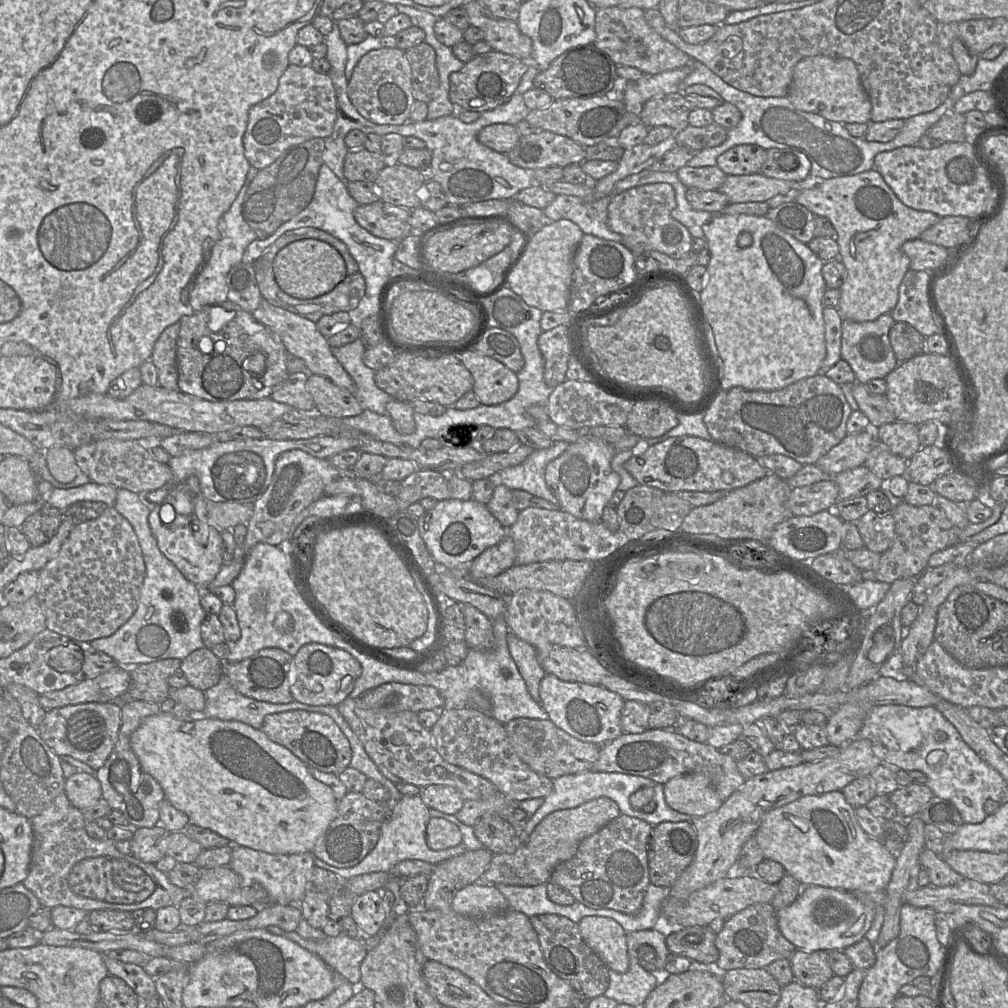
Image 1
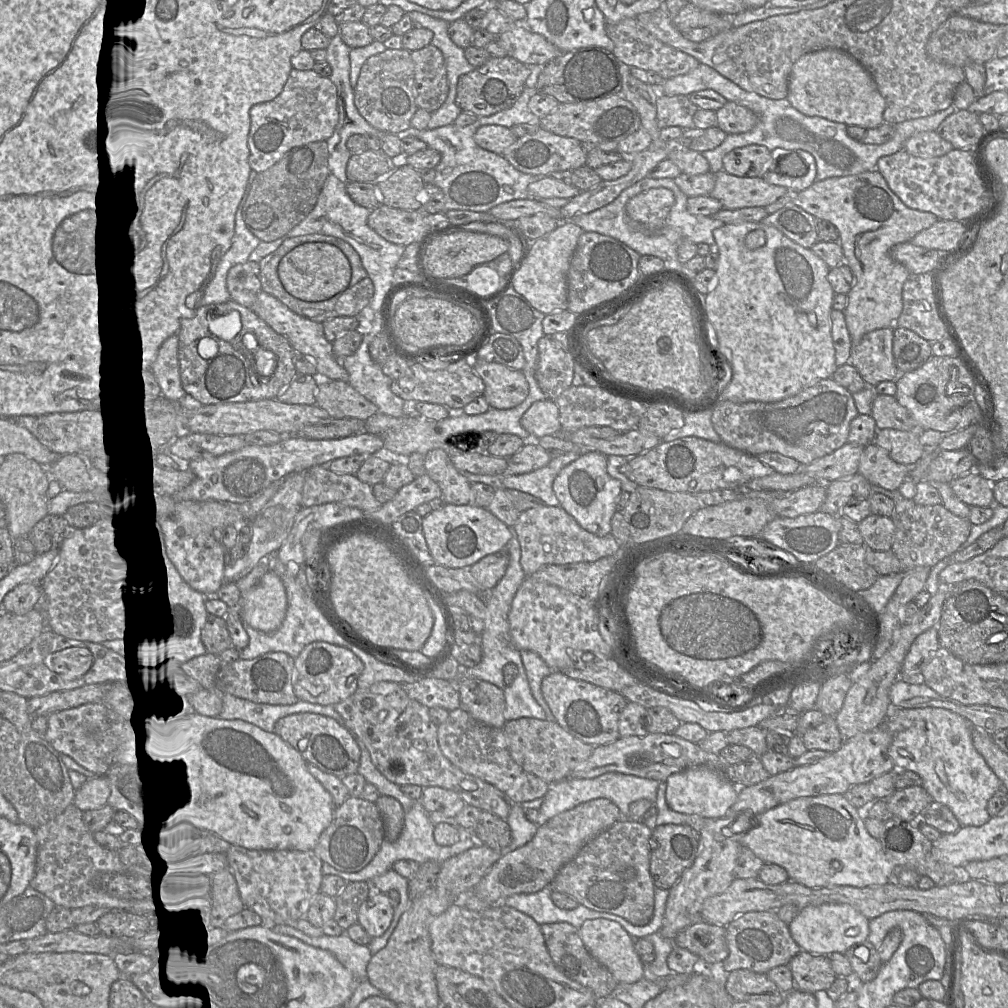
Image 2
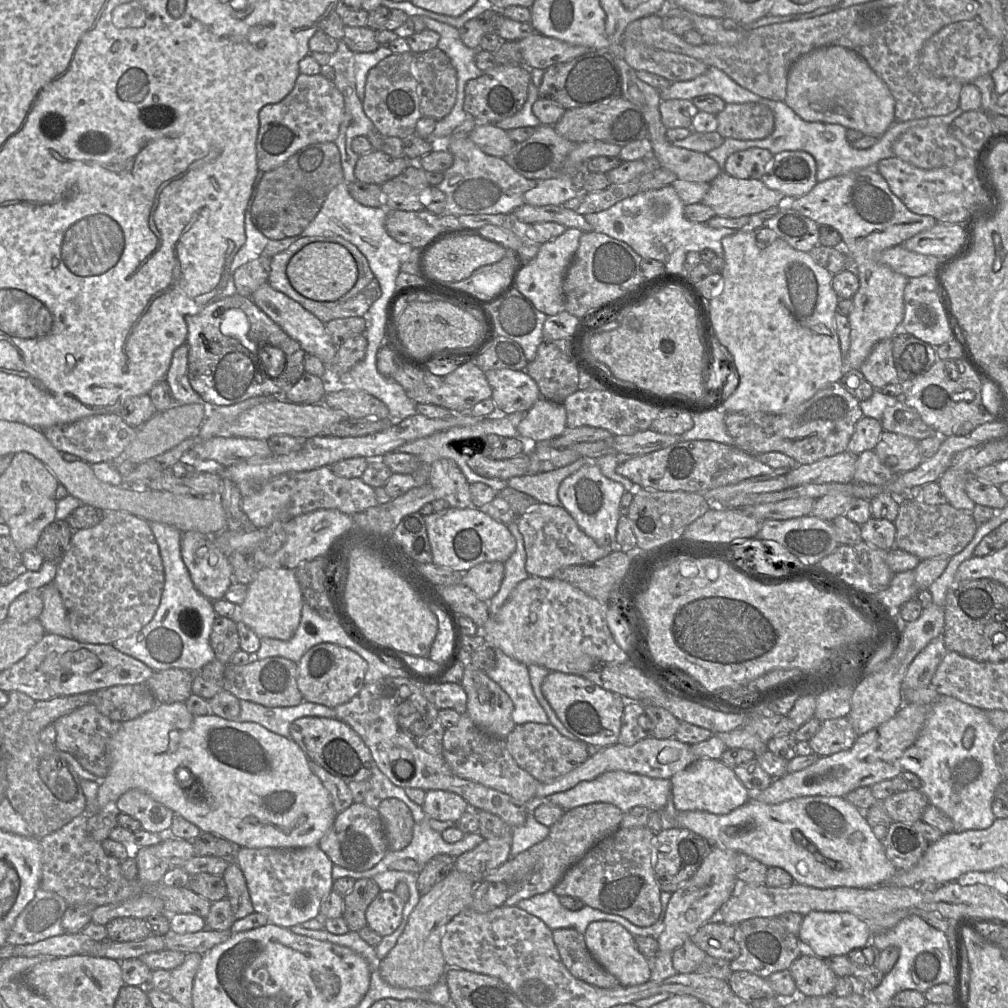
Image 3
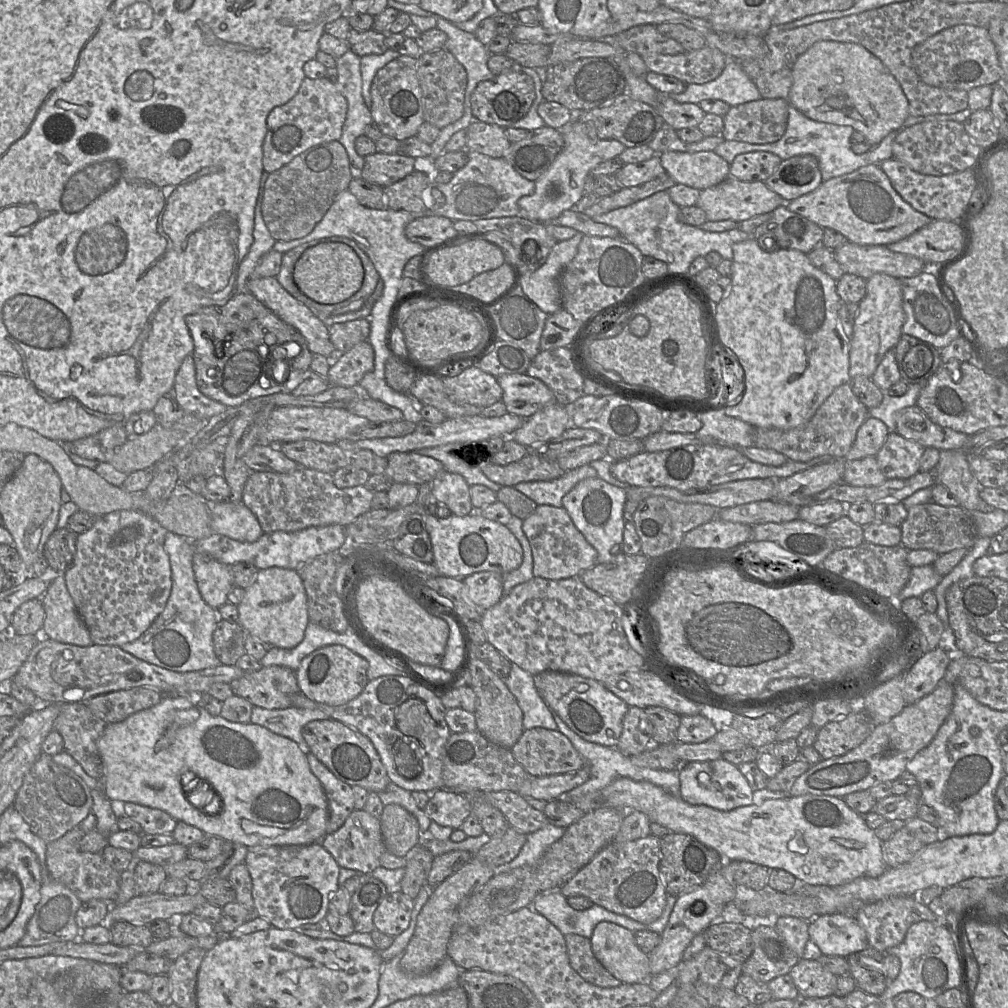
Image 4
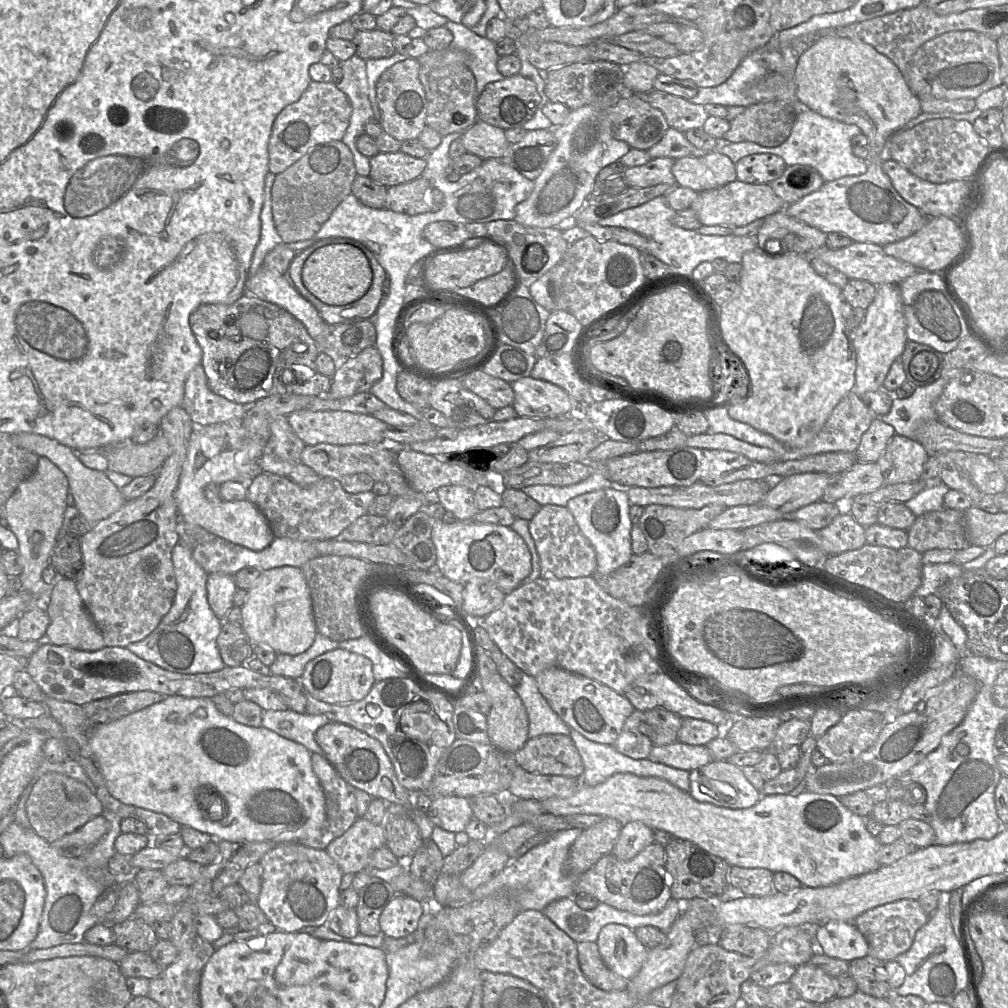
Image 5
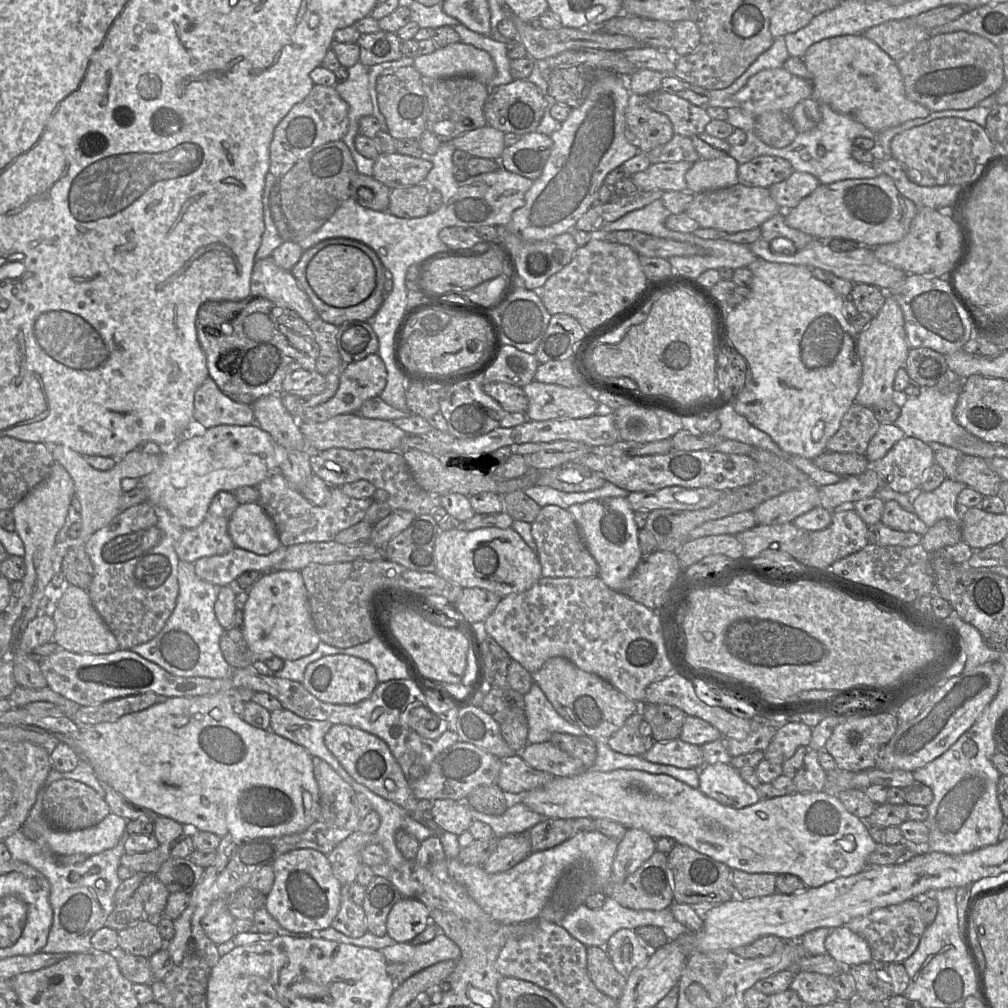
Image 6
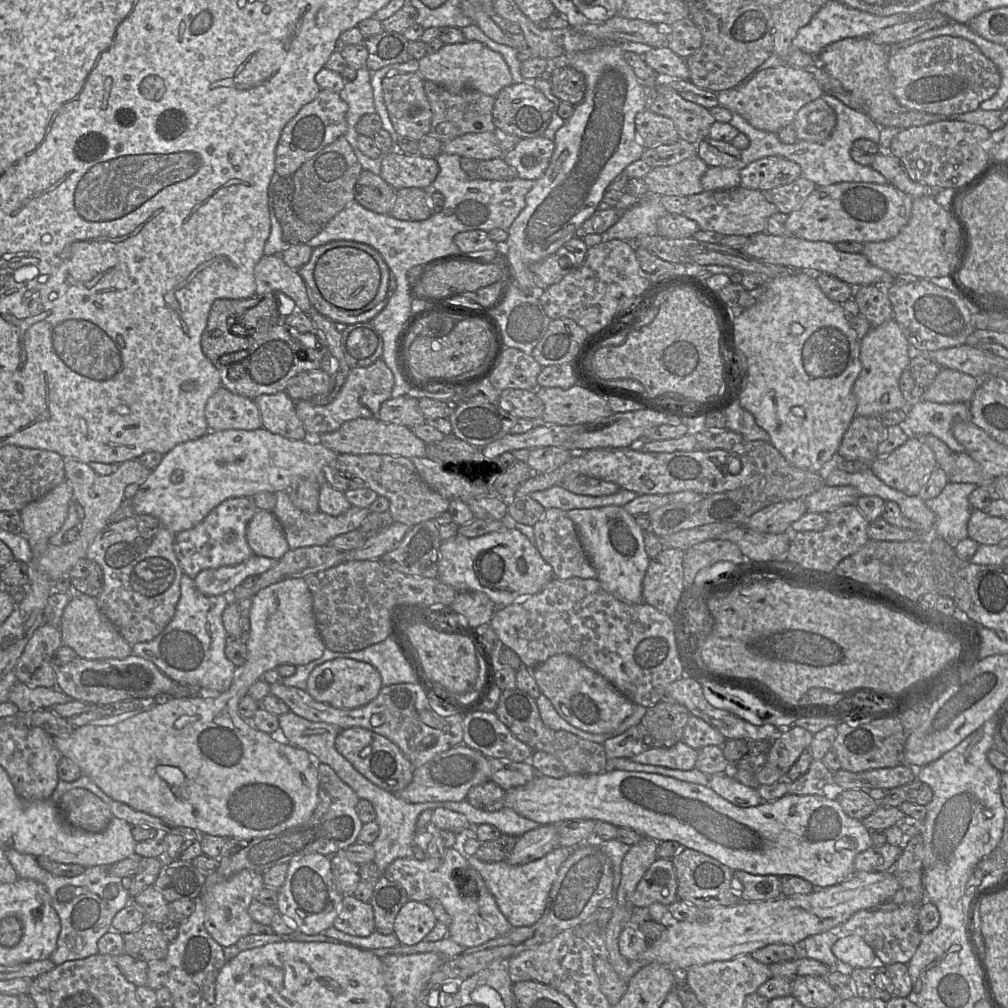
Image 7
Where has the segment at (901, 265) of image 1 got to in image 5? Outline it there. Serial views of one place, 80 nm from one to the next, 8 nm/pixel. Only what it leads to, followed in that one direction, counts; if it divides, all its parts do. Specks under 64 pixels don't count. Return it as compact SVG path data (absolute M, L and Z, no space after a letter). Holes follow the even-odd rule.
M869 161L864 174L824 182L818 190L785 205L784 211L822 232L842 232L853 242L884 246L903 240L920 230L930 217L901 197L881 164ZM897 284L875 285L874 300L866 309L863 322L854 332L854 349L857 357L855 385L852 389L857 396L869 391L883 389L884 380L894 361L899 359L907 343L906 318Z

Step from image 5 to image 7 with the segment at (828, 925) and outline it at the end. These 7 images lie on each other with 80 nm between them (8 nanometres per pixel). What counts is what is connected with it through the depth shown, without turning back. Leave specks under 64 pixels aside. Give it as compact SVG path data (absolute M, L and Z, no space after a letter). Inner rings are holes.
M842 934L833 945L832 952L842 964L853 968L869 968L877 963L874 950L855 934Z

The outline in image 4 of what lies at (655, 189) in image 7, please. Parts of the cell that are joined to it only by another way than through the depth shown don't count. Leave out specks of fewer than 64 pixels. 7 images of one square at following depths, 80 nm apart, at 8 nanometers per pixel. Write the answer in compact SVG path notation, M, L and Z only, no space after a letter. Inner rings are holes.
M654 155L642 162L624 164L614 176L622 188L629 188L651 181L665 173L660 156Z

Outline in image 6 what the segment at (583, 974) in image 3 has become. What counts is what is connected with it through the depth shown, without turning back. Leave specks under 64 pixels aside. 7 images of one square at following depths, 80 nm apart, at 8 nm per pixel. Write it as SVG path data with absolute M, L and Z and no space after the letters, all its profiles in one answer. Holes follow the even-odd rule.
M587 947L587 970L598 990L617 1001L620 999L626 977L615 969L605 948Z

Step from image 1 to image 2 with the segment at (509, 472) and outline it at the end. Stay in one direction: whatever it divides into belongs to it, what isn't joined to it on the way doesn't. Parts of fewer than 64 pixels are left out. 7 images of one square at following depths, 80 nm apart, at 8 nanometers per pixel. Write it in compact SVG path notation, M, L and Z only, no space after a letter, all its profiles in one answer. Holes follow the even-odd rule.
M567 452L553 458L546 466L529 473L519 475L475 475L459 471L472 484L481 482L494 489L515 489L540 498L547 506L559 506L553 491L553 482L559 472L581 456L579 452Z

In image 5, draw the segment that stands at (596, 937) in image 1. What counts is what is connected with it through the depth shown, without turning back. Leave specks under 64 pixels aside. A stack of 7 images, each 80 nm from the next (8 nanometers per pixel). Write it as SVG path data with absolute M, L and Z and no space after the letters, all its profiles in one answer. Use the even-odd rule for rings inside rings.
M607 924L599 932L596 944L605 965L625 980L632 979L641 969L649 950L638 940L635 932L620 924Z

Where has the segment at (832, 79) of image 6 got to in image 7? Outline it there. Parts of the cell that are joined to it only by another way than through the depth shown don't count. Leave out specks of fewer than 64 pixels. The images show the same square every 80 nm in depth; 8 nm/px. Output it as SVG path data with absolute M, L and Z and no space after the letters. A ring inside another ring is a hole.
M869 37L846 38L824 48L817 56L817 62L843 87L853 95L868 102L869 107L879 107L884 111L904 109L892 93L892 79L888 70L890 46L876 44Z

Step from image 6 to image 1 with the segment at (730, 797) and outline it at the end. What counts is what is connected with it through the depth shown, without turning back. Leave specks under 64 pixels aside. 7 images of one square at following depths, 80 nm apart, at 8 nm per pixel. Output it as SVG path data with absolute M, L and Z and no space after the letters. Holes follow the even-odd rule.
M702 773L675 776L663 784L665 802L672 809L694 817L716 811L724 802Z

